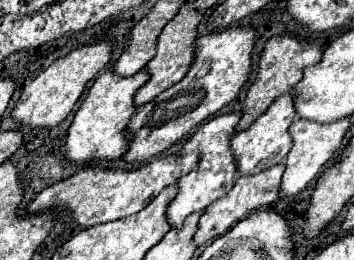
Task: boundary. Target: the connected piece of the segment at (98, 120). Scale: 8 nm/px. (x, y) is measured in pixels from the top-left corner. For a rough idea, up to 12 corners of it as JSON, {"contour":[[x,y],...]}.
{"contour":[[98,75],[68,129],[66,159],[120,159],[134,95],[150,79]]}

